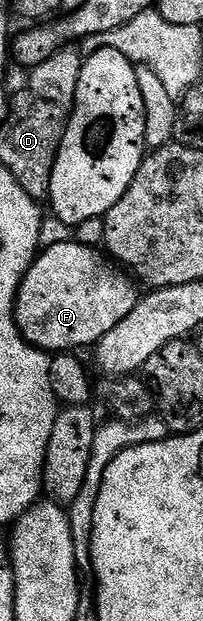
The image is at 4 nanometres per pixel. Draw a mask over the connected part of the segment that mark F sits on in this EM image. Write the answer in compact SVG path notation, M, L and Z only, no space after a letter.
M75 241L46 247L37 254L31 269L24 274L23 281L16 288L16 328L26 342L49 353L72 353L77 350L75 347L91 348L136 308L137 284L119 266L113 265L103 254L100 256L97 248L84 247Z

